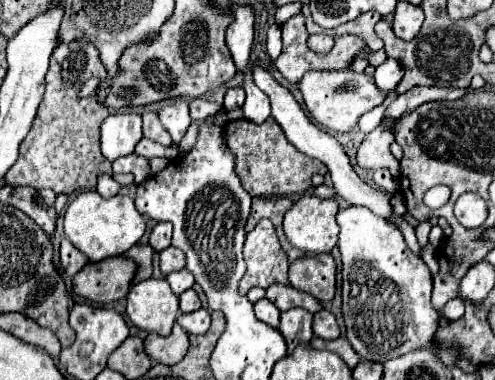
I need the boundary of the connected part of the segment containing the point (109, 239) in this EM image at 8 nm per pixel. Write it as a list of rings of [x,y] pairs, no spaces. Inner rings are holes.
[[[82,191],[66,209],[64,233],[90,261],[102,261],[112,255],[122,255],[144,235],[146,221],[126,195],[102,199],[96,191]]]

